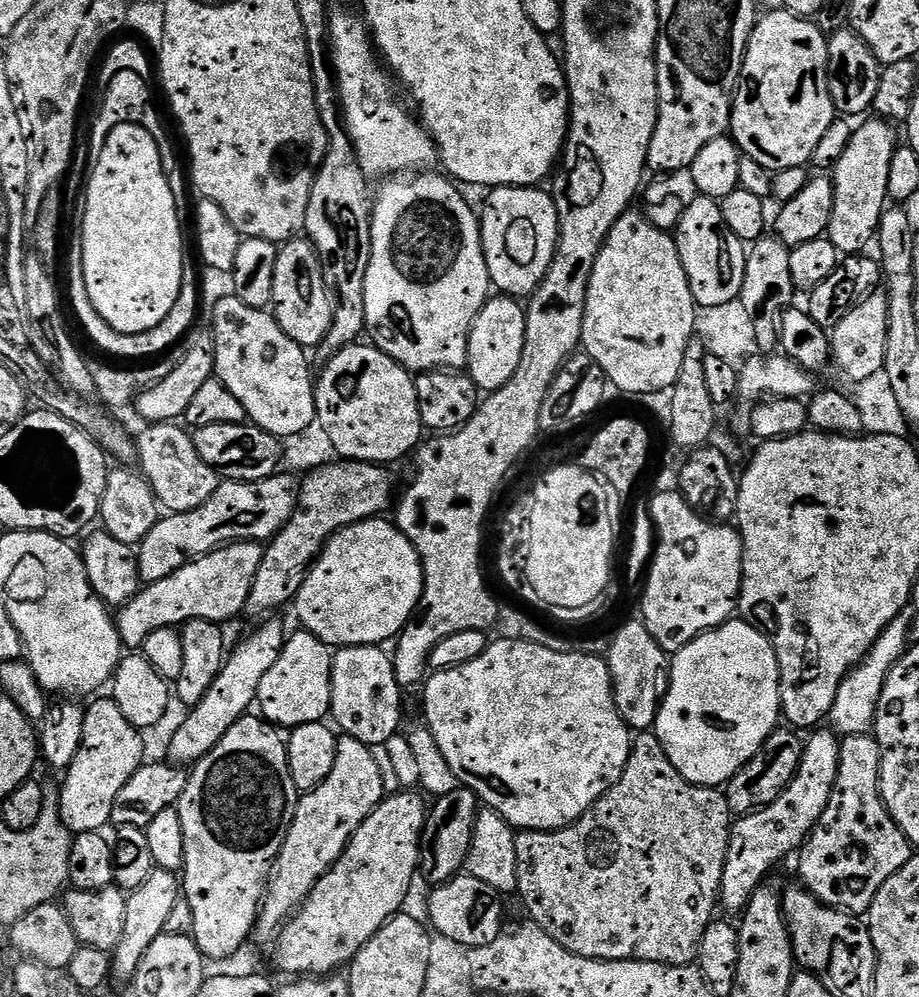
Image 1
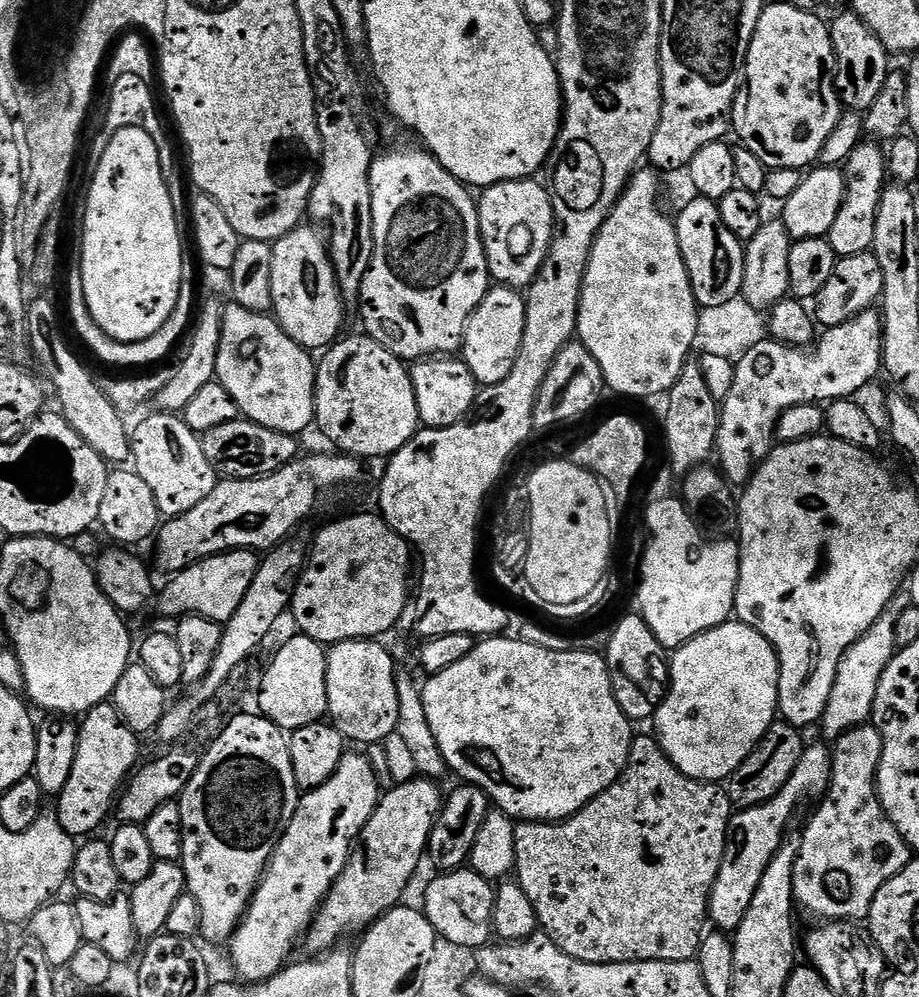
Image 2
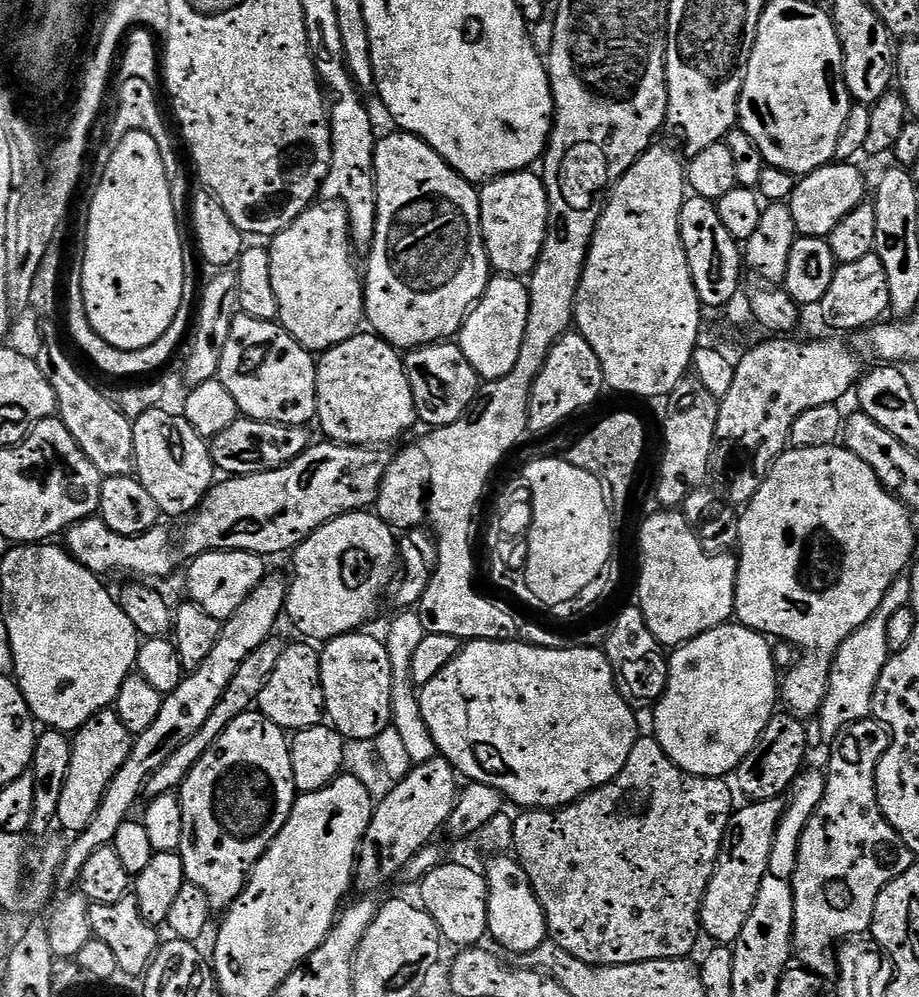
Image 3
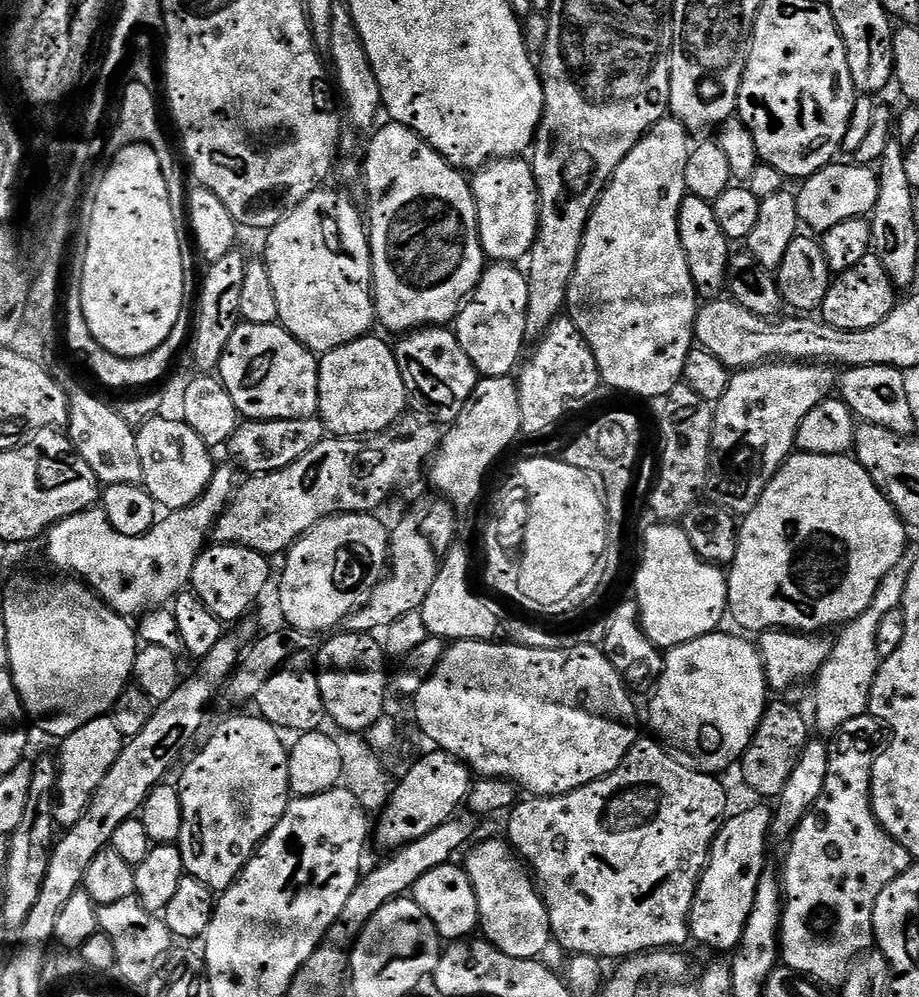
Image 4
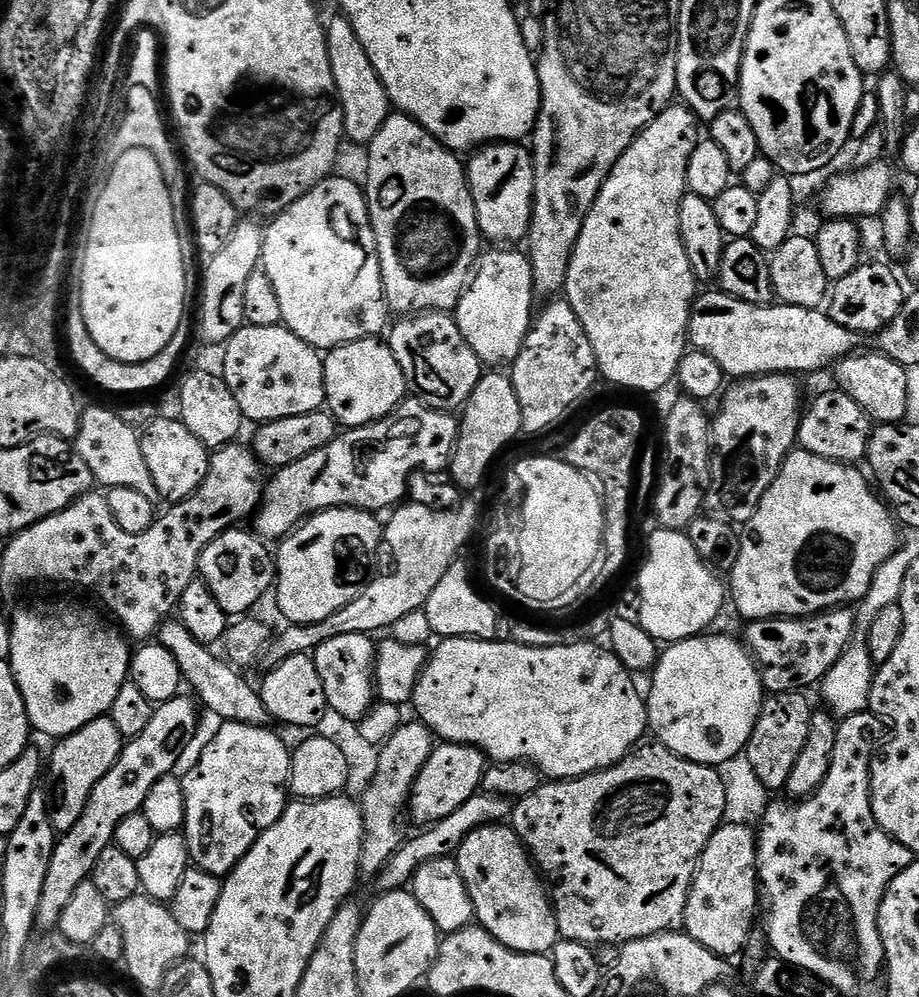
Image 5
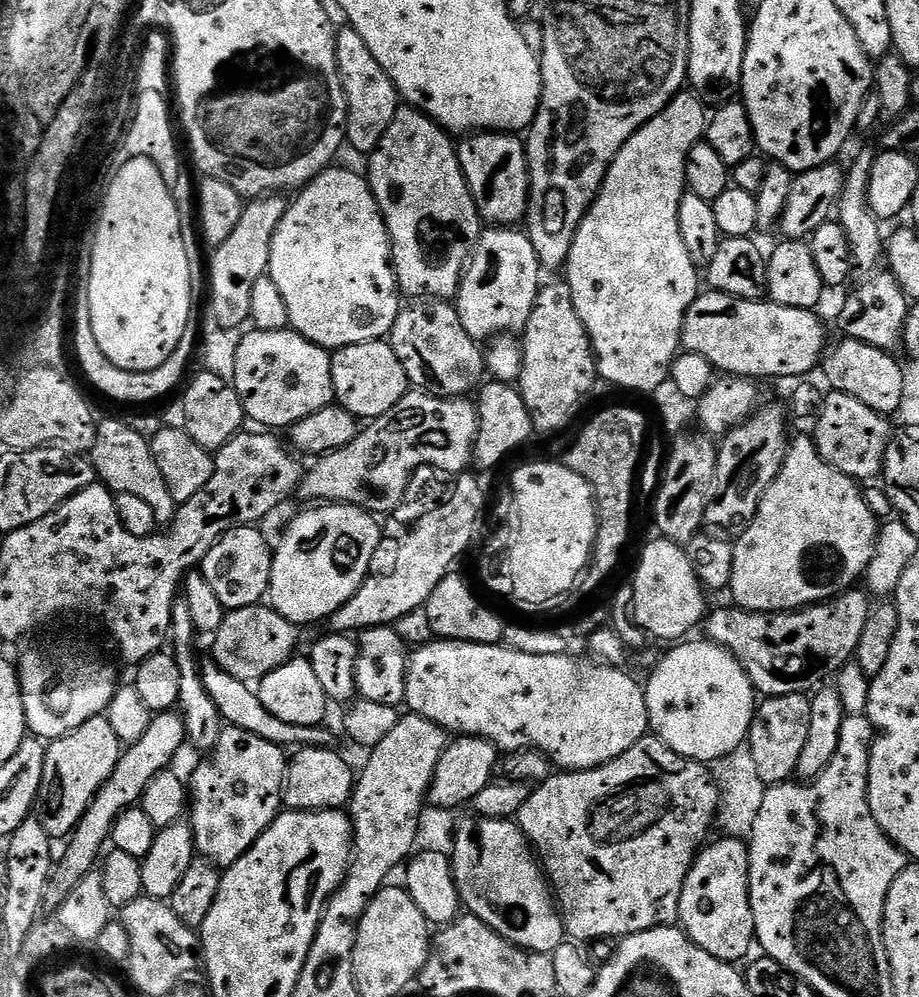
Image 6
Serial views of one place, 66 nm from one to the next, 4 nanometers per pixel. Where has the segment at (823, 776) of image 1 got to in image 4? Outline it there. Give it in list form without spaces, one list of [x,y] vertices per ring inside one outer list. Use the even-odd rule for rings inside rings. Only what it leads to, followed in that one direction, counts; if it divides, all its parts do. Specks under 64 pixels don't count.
[[[748,808],[745,812],[735,812],[725,819],[714,838],[708,864],[696,885],[692,913],[688,915],[691,939],[713,948],[716,954],[731,953],[738,946],[746,918],[754,910],[758,882],[766,871],[764,851],[770,841],[773,809]]]

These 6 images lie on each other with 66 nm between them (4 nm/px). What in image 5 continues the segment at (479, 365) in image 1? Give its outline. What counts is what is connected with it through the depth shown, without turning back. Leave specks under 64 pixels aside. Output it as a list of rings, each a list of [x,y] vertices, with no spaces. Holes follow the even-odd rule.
[[[496,246],[491,250],[493,252],[485,251],[479,257],[468,281],[468,286],[460,295],[460,300],[455,306],[454,315],[458,330],[462,330],[462,338],[466,338],[470,350],[474,350],[474,354],[478,354],[481,365],[504,364],[504,366],[508,366],[518,358],[526,334],[534,319],[534,307],[532,308],[532,300],[534,301],[532,262],[523,251],[513,250],[508,246]]]

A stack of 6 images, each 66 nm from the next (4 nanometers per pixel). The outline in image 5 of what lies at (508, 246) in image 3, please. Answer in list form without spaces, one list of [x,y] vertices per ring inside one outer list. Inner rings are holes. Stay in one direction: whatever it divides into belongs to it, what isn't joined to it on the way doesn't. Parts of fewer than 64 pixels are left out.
[[[520,142],[489,144],[467,157],[466,175],[481,237],[493,240],[491,243],[496,246],[519,245],[516,243],[527,237],[532,225],[532,201],[536,198],[531,151]]]

